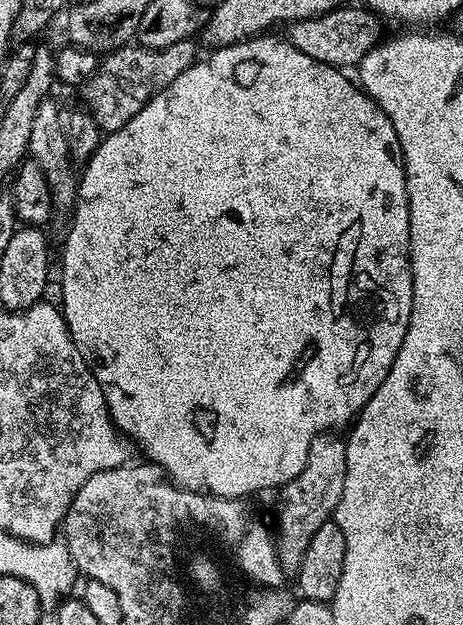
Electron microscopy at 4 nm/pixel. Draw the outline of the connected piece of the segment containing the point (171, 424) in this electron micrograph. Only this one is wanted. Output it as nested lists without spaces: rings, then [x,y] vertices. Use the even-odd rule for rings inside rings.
[[[261,35],[261,36],[258,36],[258,37],[252,37],[252,38],[250,38],[250,40],[248,40],[248,41],[240,41],[240,42],[239,42],[239,43],[237,43],[237,44],[236,44],[236,45],[222,45],[222,46],[219,46],[219,48],[217,48],[217,49],[216,49],[216,50],[215,50],[215,51],[212,51],[212,52],[209,52],[209,53],[212,53],[212,54],[210,54],[210,55],[209,55],[209,57],[208,57],[208,61],[204,61],[204,59],[200,59],[200,60],[197,60],[197,62],[196,62],[196,64],[195,64],[195,65],[191,65],[191,66],[190,66],[190,67],[189,67],[189,69],[187,69],[187,70],[186,70],[186,71],[182,71],[182,75],[178,75],[178,79],[174,79],[174,83],[170,83],[170,87],[166,87],[166,88],[165,88],[165,89],[163,89],[163,91],[161,91],[161,93],[159,93],[159,94],[158,94],[158,95],[154,95],[154,96],[153,96],[153,97],[151,97],[151,98],[150,98],[150,100],[149,100],[149,101],[148,101],[148,102],[147,102],[147,103],[146,103],[146,104],[145,104],[145,105],[144,105],[144,106],[143,106],[143,107],[142,107],[142,111],[138,111],[138,115],[134,115],[134,119],[130,119],[130,123],[126,123],[126,124],[125,124],[125,125],[123,125],[123,126],[122,126],[122,128],[120,128],[120,129],[119,129],[119,131],[117,131],[117,132],[116,132],[116,133],[109,133],[109,134],[107,134],[107,136],[105,136],[105,137],[104,137],[104,138],[103,138],[103,140],[101,140],[101,142],[100,142],[100,146],[99,146],[99,147],[98,147],[98,148],[97,148],[97,151],[96,151],[96,153],[95,153],[95,154],[93,154],[93,156],[92,156],[92,157],[91,157],[91,158],[89,158],[89,160],[88,160],[88,161],[87,161],[87,162],[86,162],[86,164],[85,164],[85,165],[84,165],[84,166],[83,166],[83,169],[82,169],[82,170],[84,170],[84,174],[83,174],[83,173],[82,173],[82,172],[81,172],[81,173],[80,173],[80,174],[79,174],[79,177],[78,177],[78,188],[77,188],[77,190],[76,190],[76,204],[75,204],[75,205],[73,205],[73,206],[72,206],[72,208],[71,208],[71,210],[70,210],[70,218],[71,218],[71,217],[72,217],[72,222],[70,222],[70,223],[69,223],[69,225],[68,225],[68,234],[66,234],[66,235],[65,235],[65,237],[64,237],[64,262],[62,262],[62,263],[61,263],[61,265],[60,265],[60,274],[58,274],[58,280],[59,280],[59,281],[60,281],[60,283],[61,283],[61,285],[62,285],[62,299],[63,299],[63,300],[64,300],[64,304],[63,304],[63,306],[62,306],[62,312],[63,312],[63,315],[64,315],[64,322],[66,322],[66,324],[68,324],[68,330],[69,330],[69,331],[70,331],[70,335],[71,335],[71,336],[72,336],[72,338],[73,338],[73,339],[74,339],[74,343],[75,343],[75,344],[76,344],[76,346],[77,346],[77,347],[78,347],[78,351],[79,351],[79,352],[80,352],[80,354],[81,354],[81,355],[82,355],[82,359],[83,359],[83,360],[84,360],[84,361],[85,361],[85,363],[86,363],[86,364],[87,364],[87,365],[88,365],[88,369],[89,369],[89,371],[91,371],[91,373],[92,373],[92,377],[93,377],[93,379],[94,379],[94,380],[95,380],[95,381],[96,381],[96,382],[97,382],[97,383],[98,383],[98,387],[102,387],[102,391],[103,391],[103,392],[104,392],[104,402],[105,402],[105,403],[106,403],[106,404],[107,404],[107,405],[108,405],[108,414],[109,414],[109,415],[110,415],[110,416],[112,416],[112,422],[114,422],[114,424],[116,424],[116,427],[117,427],[117,430],[119,430],[119,432],[120,432],[120,433],[121,433],[121,434],[123,434],[123,436],[124,436],[124,437],[125,437],[125,438],[128,438],[128,437],[133,437],[133,439],[134,439],[134,440],[136,440],[136,445],[137,445],[137,447],[138,447],[138,448],[140,448],[140,449],[144,449],[144,453],[145,453],[145,455],[146,455],[146,456],[148,456],[148,457],[145,457],[145,458],[147,458],[147,460],[148,460],[148,461],[149,461],[149,462],[151,462],[151,464],[153,464],[153,465],[158,465],[158,466],[160,466],[160,468],[161,468],[161,469],[163,469],[163,470],[164,470],[164,472],[165,472],[165,474],[166,474],[166,476],[167,476],[167,478],[168,478],[168,480],[169,480],[169,481],[171,481],[171,482],[172,482],[172,484],[173,484],[173,485],[179,485],[179,486],[180,486],[180,488],[182,488],[182,489],[193,489],[193,491],[195,491],[195,493],[206,493],[206,494],[209,494],[209,495],[211,495],[211,496],[214,496],[214,497],[230,497],[230,498],[233,498],[233,499],[248,499],[248,496],[250,496],[250,495],[251,495],[251,493],[260,493],[260,492],[262,492],[262,491],[263,491],[263,489],[273,489],[273,491],[276,491],[276,490],[279,490],[279,489],[280,489],[280,488],[281,488],[281,487],[282,487],[282,486],[284,486],[284,485],[285,485],[285,484],[286,484],[286,483],[290,483],[290,479],[294,479],[294,478],[295,478],[295,477],[296,477],[296,476],[297,476],[297,475],[298,475],[298,471],[302,471],[302,467],[303,467],[303,466],[304,466],[304,464],[305,464],[305,463],[306,463],[306,455],[307,455],[307,454],[308,454],[308,448],[309,448],[309,447],[310,447],[310,443],[311,443],[311,442],[312,442],[312,440],[313,440],[313,439],[315,439],[315,437],[318,437],[318,436],[321,436],[321,435],[328,435],[328,434],[331,434],[331,433],[332,433],[332,432],[333,432],[333,431],[340,431],[340,430],[336,430],[336,429],[340,429],[340,428],[342,428],[342,427],[343,427],[343,425],[345,425],[345,427],[348,427],[348,426],[351,426],[351,425],[352,425],[352,424],[353,424],[353,422],[355,422],[355,420],[356,420],[356,418],[357,418],[357,417],[359,417],[359,415],[360,415],[360,410],[361,410],[361,409],[363,409],[363,407],[364,407],[364,404],[366,404],[366,403],[367,403],[367,401],[368,401],[368,400],[369,400],[369,399],[370,399],[370,398],[371,398],[371,397],[372,397],[372,391],[373,391],[373,388],[374,388],[374,377],[373,377],[373,381],[372,381],[372,357],[376,357],[376,356],[378,356],[378,355],[379,355],[379,353],[380,353],[380,348],[382,348],[382,347],[383,347],[383,345],[384,345],[384,329],[397,329],[397,331],[403,331],[403,330],[405,330],[405,329],[407,329],[407,328],[408,328],[408,316],[409,316],[409,315],[410,315],[410,311],[411,311],[411,310],[412,310],[412,262],[411,262],[411,260],[410,260],[410,258],[409,258],[409,256],[408,256],[408,244],[409,244],[409,243],[410,243],[410,211],[409,211],[409,210],[408,210],[408,185],[407,185],[407,182],[406,182],[406,178],[405,178],[405,176],[404,176],[404,167],[403,167],[403,164],[401,164],[401,162],[400,162],[400,161],[399,161],[399,160],[398,160],[398,153],[397,153],[397,150],[396,150],[396,148],[397,148],[397,144],[396,144],[396,132],[395,132],[395,131],[394,131],[394,127],[393,127],[393,126],[392,126],[392,124],[391,124],[391,123],[390,123],[390,119],[389,119],[389,118],[388,118],[388,117],[387,117],[387,115],[385,115],[385,113],[384,113],[384,112],[382,112],[382,111],[381,111],[381,110],[380,110],[380,109],[379,109],[379,107],[378,107],[378,106],[376,106],[376,104],[374,104],[374,102],[372,102],[372,99],[371,99],[371,97],[369,97],[369,96],[368,96],[368,94],[367,94],[367,93],[365,93],[365,92],[364,92],[364,90],[363,90],[363,89],[361,89],[361,88],[359,88],[359,87],[357,87],[357,86],[356,86],[356,85],[355,85],[355,84],[353,84],[353,82],[352,82],[352,85],[353,85],[353,86],[352,86],[352,85],[351,85],[351,83],[350,83],[350,82],[348,82],[348,81],[347,81],[347,79],[346,79],[346,78],[344,78],[344,77],[343,77],[343,75],[342,75],[342,74],[340,74],[340,73],[343,73],[343,72],[341,72],[341,70],[340,70],[340,69],[339,69],[339,68],[337,68],[337,66],[335,66],[335,65],[327,65],[327,64],[326,64],[326,63],[322,63],[322,62],[321,62],[321,61],[319,61],[319,60],[318,60],[318,59],[310,59],[310,55],[302,55],[302,51],[298,51],[298,50],[297,50],[297,49],[295,49],[295,48],[294,48],[294,46],[293,46],[293,45],[292,45],[292,42],[291,42],[291,41],[289,41],[289,40],[287,40],[287,39],[285,39],[285,38],[284,38],[284,37],[283,37],[283,36],[280,36],[280,37],[281,37],[281,38],[280,38],[280,37],[272,37],[272,36],[276,36],[276,35]]]

